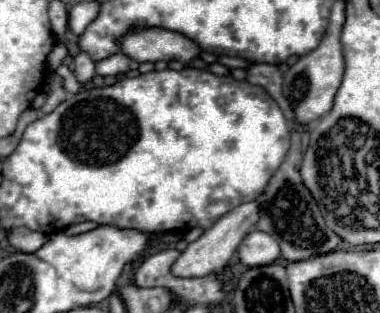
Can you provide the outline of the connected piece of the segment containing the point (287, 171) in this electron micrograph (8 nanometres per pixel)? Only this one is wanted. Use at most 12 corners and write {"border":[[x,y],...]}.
{"border":[[300,135],[260,195],[284,259],[342,249],[300,179]]}

